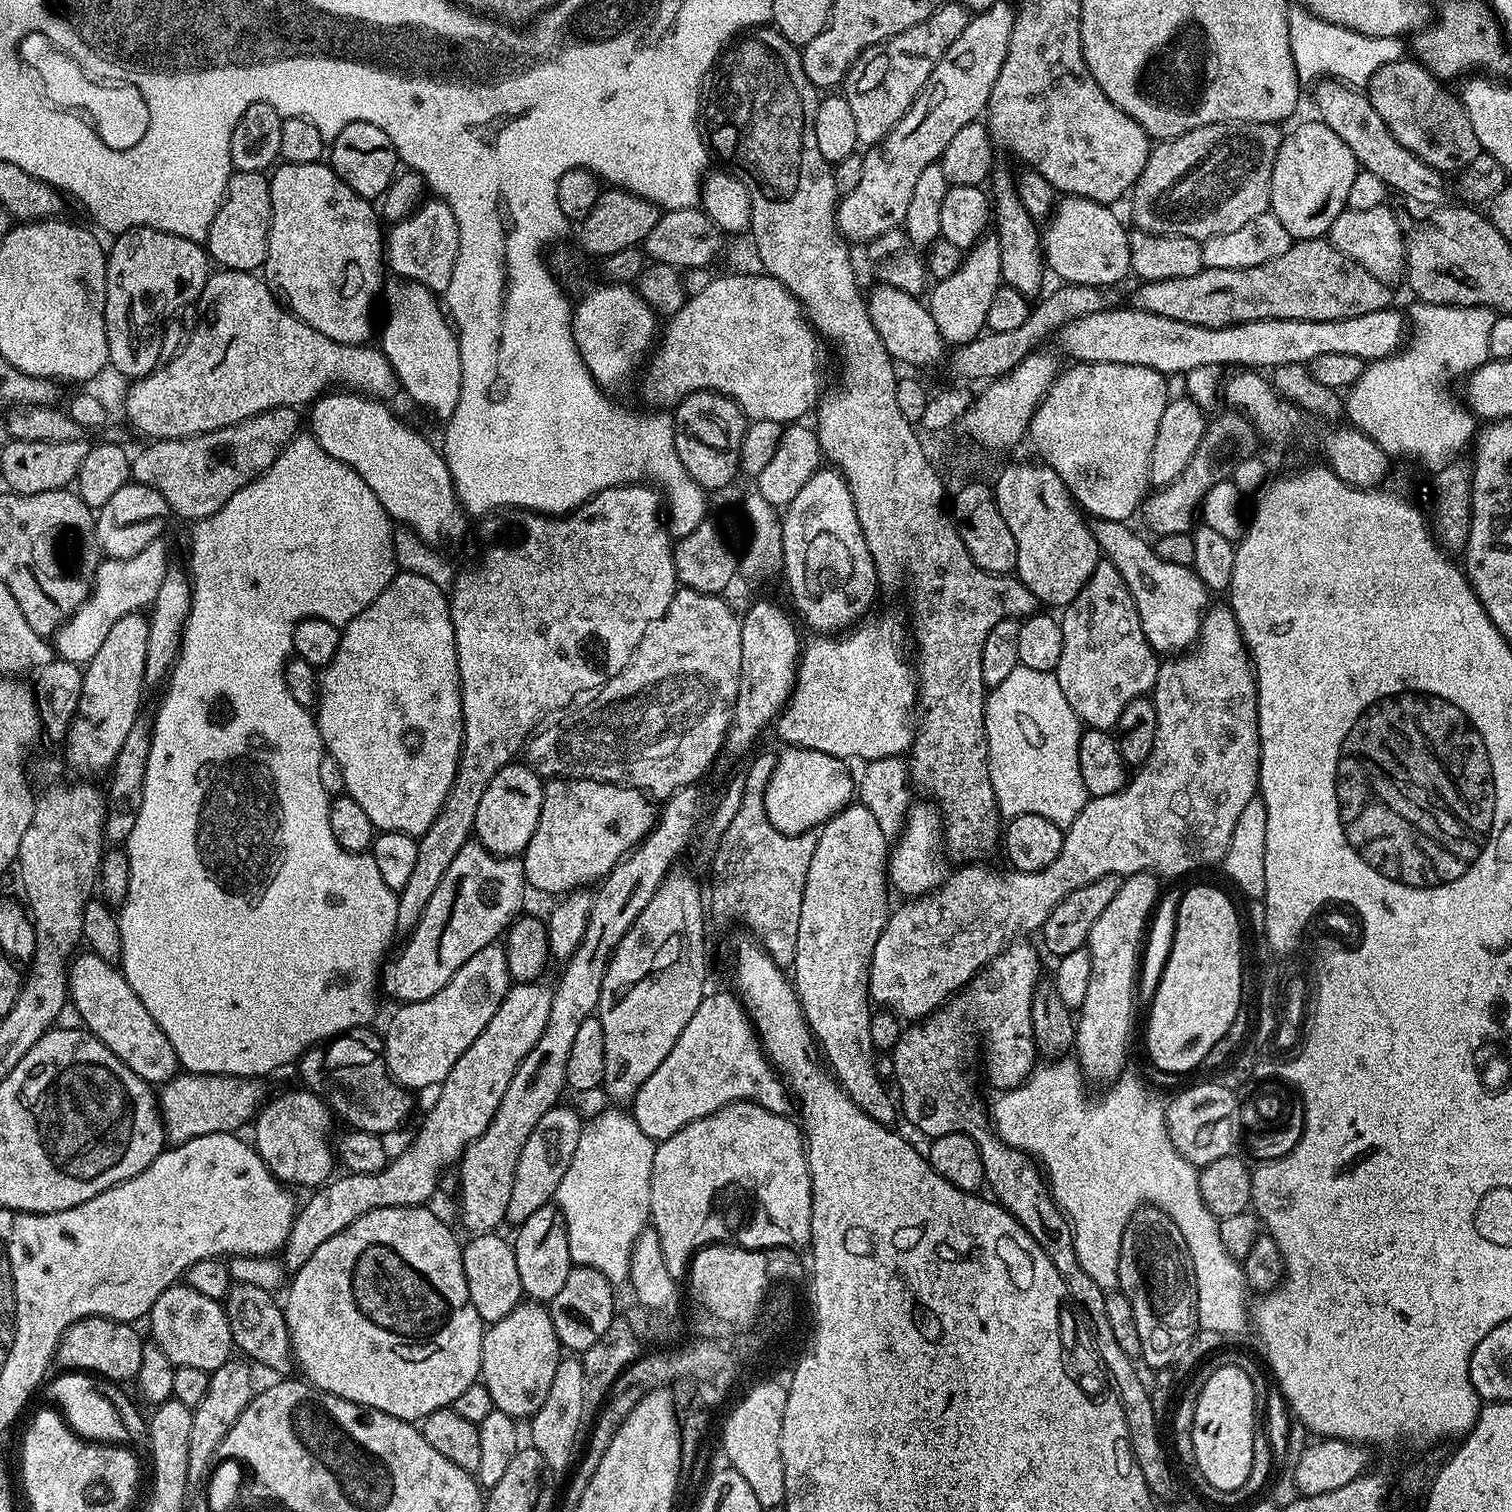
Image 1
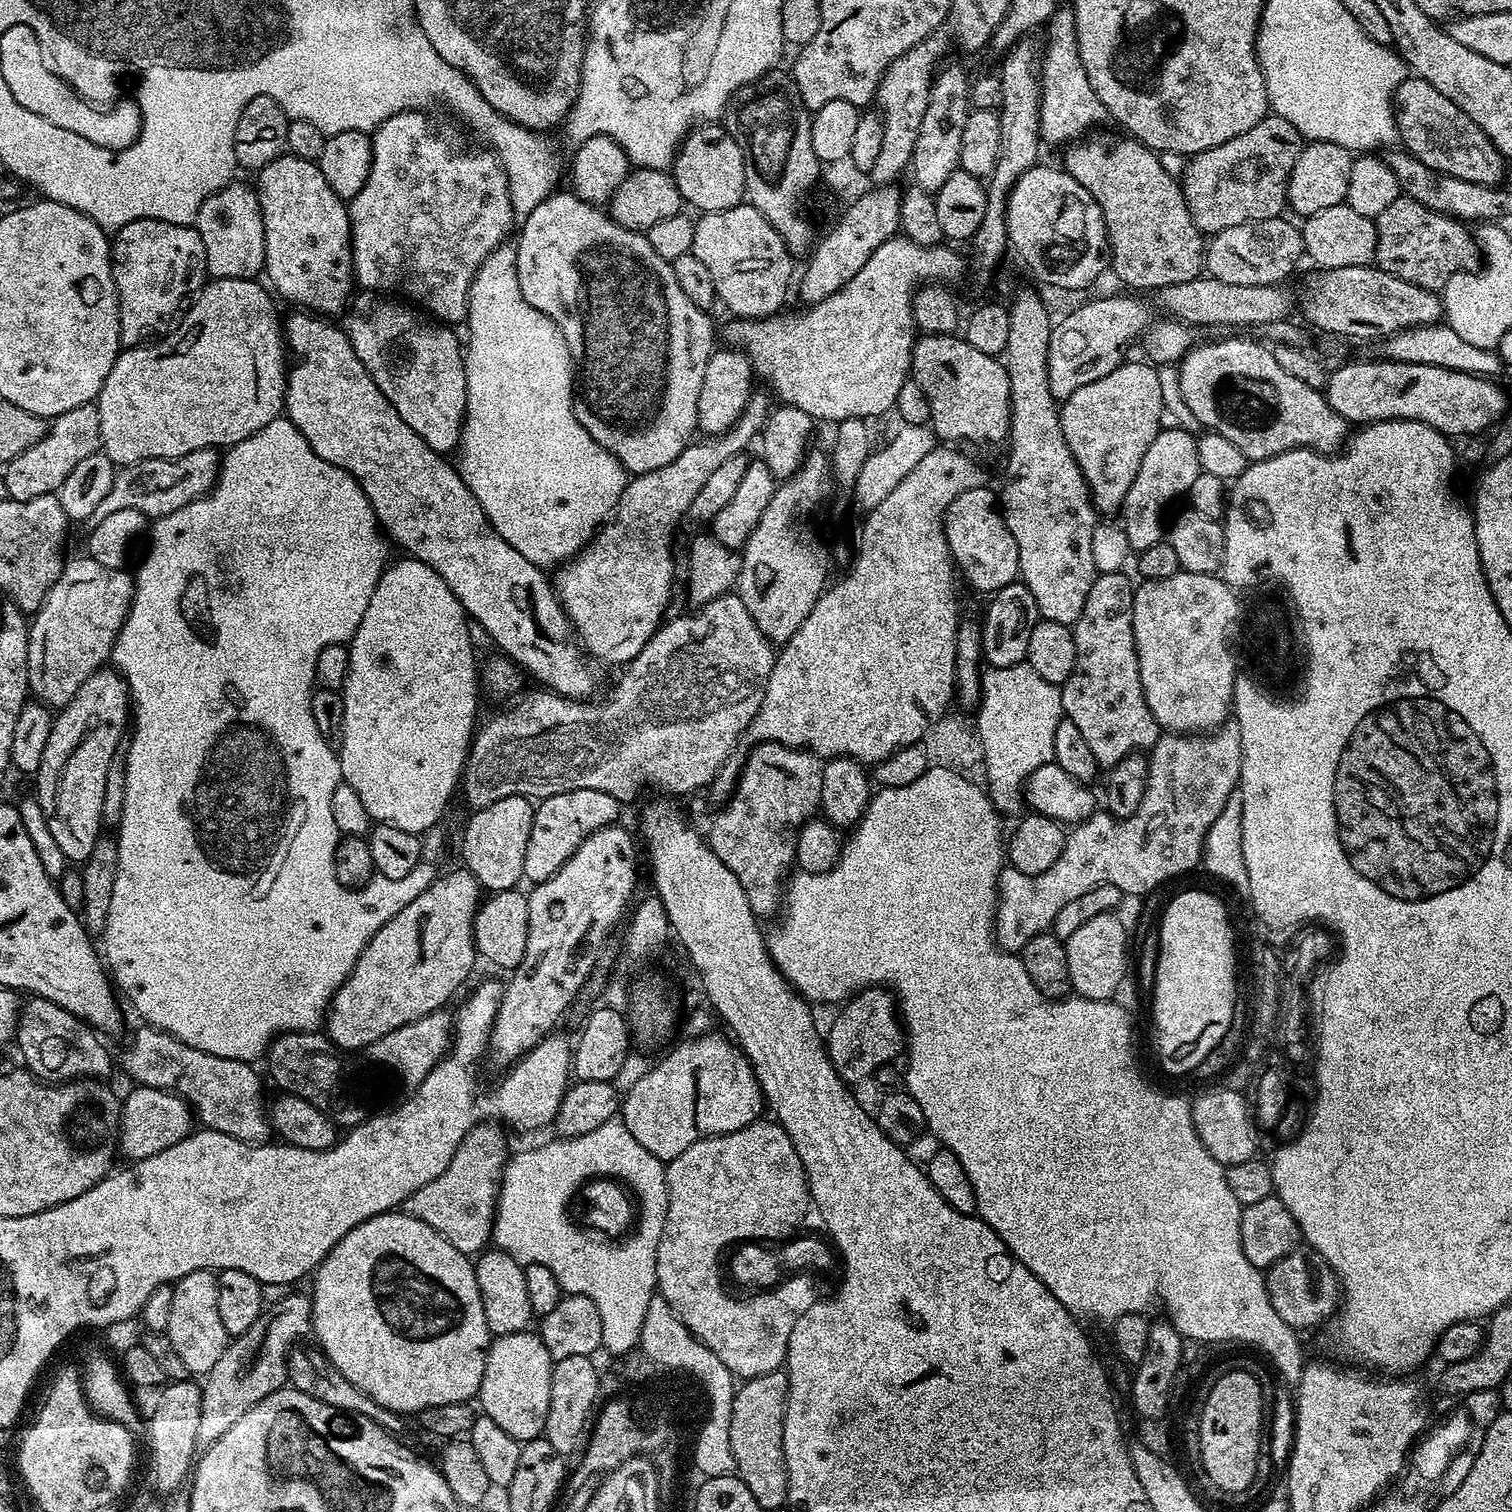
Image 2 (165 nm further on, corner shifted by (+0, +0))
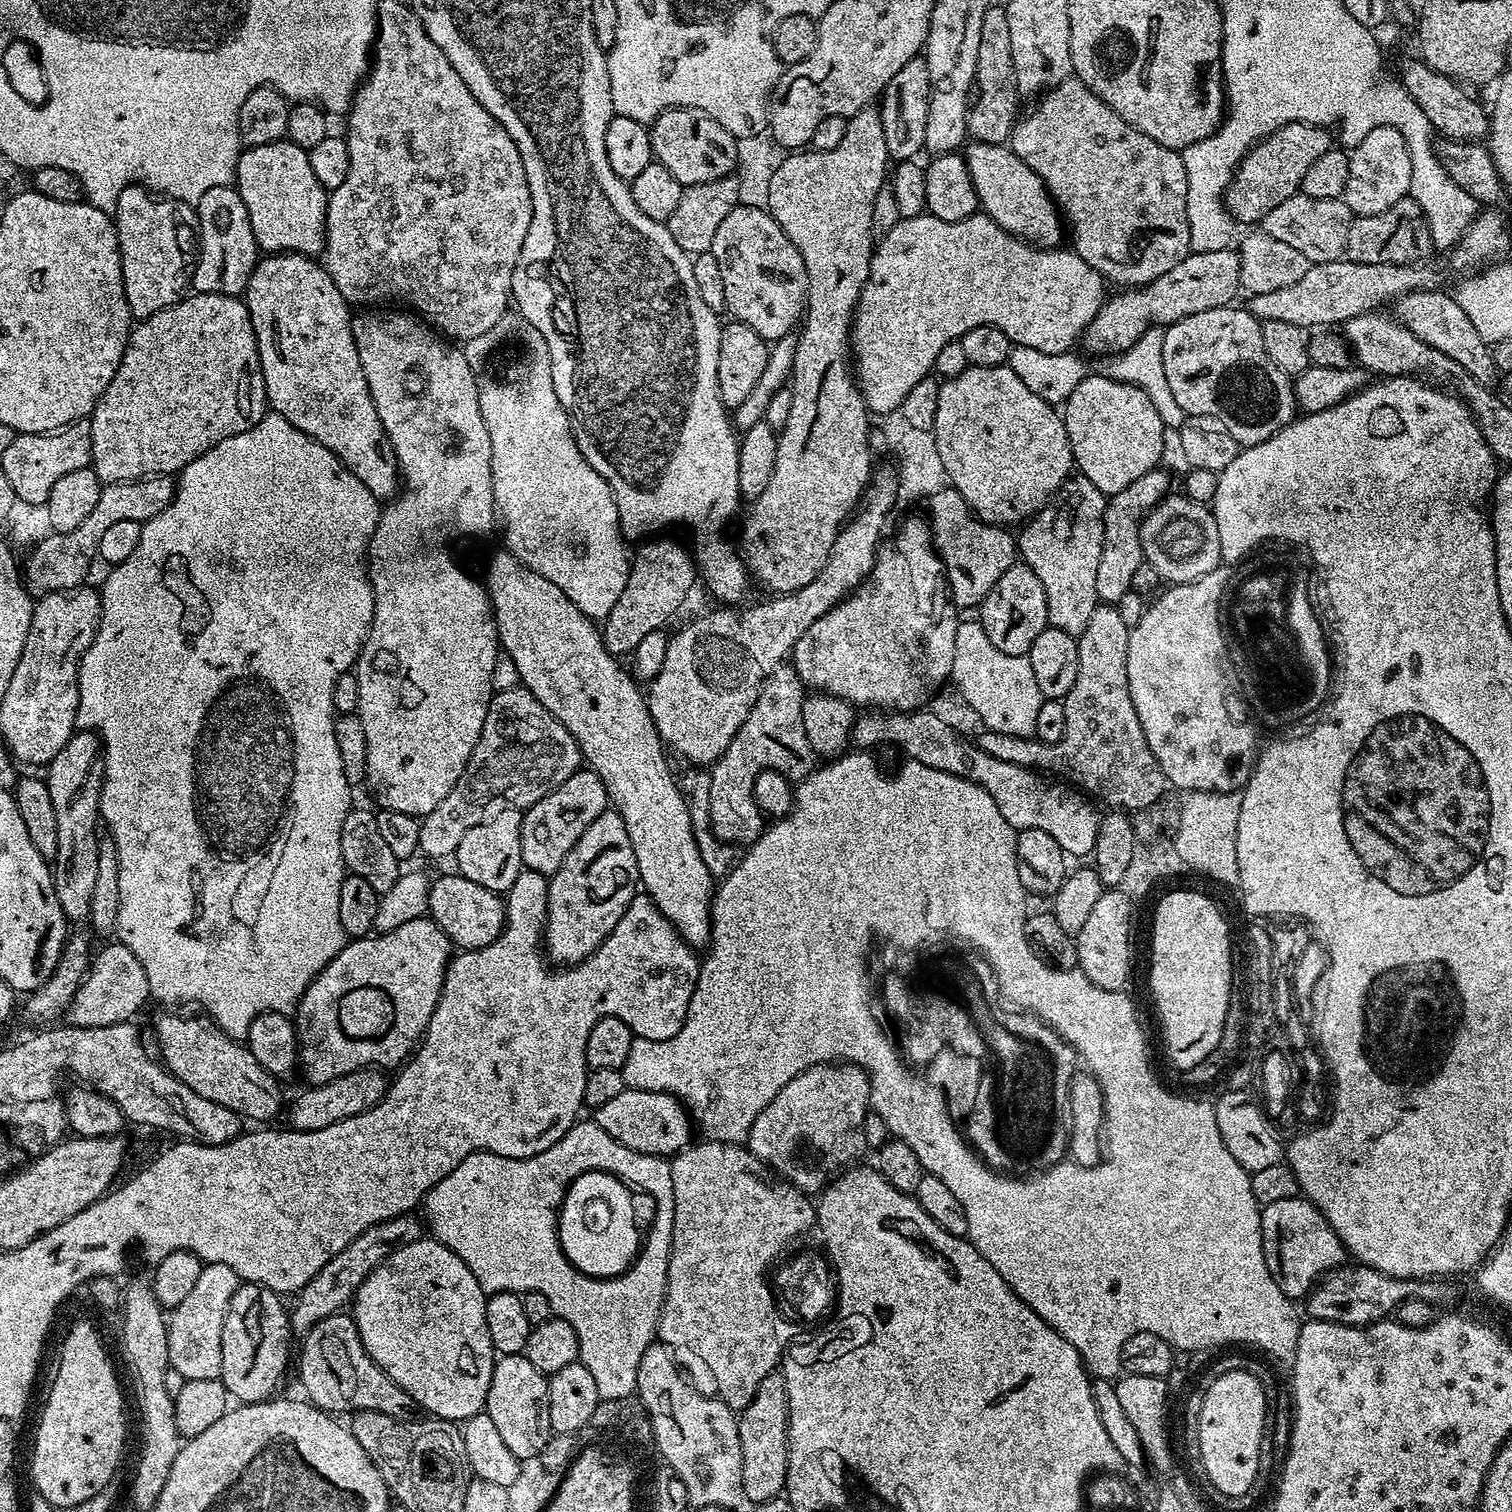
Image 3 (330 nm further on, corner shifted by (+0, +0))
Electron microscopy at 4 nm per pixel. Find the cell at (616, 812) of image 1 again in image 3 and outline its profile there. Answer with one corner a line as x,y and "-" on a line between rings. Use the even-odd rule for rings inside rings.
591,770
576,772
562,786
546,794
538,802
531,804
523,813
522,830
522,862
529,872
540,872
546,878
551,878
562,866
566,854
586,834
586,826
598,818
609,807
608,795
598,778

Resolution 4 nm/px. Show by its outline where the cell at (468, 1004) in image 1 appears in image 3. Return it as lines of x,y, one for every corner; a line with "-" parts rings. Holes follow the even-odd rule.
359,1068
347,1077
334,1079
326,1084
305,1087
305,1092
301,1096
294,1097
293,1100
291,1097
287,1105
287,1127
294,1132
326,1130
326,1126
334,1126
334,1122
362,1115
368,1108
373,1108
380,1102
388,1091
390,1084
384,1076
385,1073
381,1069

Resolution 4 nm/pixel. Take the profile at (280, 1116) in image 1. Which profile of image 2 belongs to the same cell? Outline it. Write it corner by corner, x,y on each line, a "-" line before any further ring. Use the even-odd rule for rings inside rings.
140,1026
140,1029
132,1036
132,1041
128,1044
128,1049
124,1052
124,1068
130,1075
136,1079
137,1085
146,1088
157,1088
158,1090
166,1090
167,1092
174,1092
177,1096
182,1096
186,1103
191,1106
195,1119
200,1120
205,1129
209,1132
221,1132
230,1138
238,1138
244,1140
248,1144
258,1144
267,1141
270,1136
270,1116
266,1111
266,1100
264,1104
264,1084
260,1081
260,1076
255,1072
253,1065
247,1060
235,1060
234,1058
218,1058
214,1054
206,1054
206,1050
194,1050
194,1046
186,1046
178,1038
174,1038
168,1032
161,1032
159,1028
151,1026

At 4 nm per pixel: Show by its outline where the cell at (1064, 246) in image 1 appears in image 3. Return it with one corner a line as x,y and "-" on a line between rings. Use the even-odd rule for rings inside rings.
972,142
967,145
963,158
968,163
983,215
1002,226
1002,230
1037,248
1056,248
1063,236
1065,239
1066,228
1056,201
1046,190
1042,178
1038,178
1038,174
1034,174
1034,170
1030,170
1030,166
1026,166
1026,162
1022,162
1008,144

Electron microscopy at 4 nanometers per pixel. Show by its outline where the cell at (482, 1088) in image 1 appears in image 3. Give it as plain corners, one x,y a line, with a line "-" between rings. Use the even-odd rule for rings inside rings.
605,810
586,826
586,834
578,838
576,845
566,854
562,866
548,880
548,913
544,919
542,947
547,959
556,966
580,964
587,956
593,956
598,946
618,926
622,914
638,895
640,871
634,858
634,846
630,846
630,834
626,834
626,822
614,810

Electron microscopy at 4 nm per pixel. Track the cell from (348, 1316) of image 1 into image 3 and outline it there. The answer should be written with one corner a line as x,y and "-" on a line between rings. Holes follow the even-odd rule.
425,1238
394,1250
368,1275
362,1286
358,1286
350,1315
358,1326
366,1354
410,1394
413,1405
421,1404
428,1411
425,1413
437,1420
463,1422
485,1411
490,1378
498,1359
490,1342
490,1330
486,1330
487,1301
478,1278
470,1274
470,1266
435,1238

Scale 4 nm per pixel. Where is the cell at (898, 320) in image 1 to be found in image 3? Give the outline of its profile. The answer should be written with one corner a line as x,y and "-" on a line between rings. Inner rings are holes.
1007,364
985,368
969,366
962,374
947,377
938,390
938,414
934,414
931,432
937,440
939,457
946,466
951,487
962,494
975,516
988,524
1020,526
1033,519
1074,472
1063,415
1038,398

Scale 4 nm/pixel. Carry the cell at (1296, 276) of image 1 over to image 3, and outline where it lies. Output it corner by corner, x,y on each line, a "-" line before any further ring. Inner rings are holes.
1444,290
1411,292
1395,301
1394,308
1396,308
1394,313
1396,320
1411,330
1419,340
1434,346
1434,350
1442,350
1442,354
1454,358
1454,362
1458,362
1458,366
1462,366
1462,370
1473,376
1479,384
1492,386
1495,385
1495,380
1497,383
1498,372
1496,376
1493,349
1484,341
1482,334
1474,330
1470,318
1466,318
1466,310
1458,306
1455,295
1448,293
1447,296

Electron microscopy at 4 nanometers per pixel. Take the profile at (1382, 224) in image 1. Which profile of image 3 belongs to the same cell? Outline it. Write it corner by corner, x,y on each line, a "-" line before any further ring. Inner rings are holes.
1297,194
1286,198
1279,206
1274,206
1270,214
1258,221
1259,231
1278,238
1278,242
1287,242
1293,250
1300,251
1309,264
1334,262
1344,256
1346,238
1350,238
1350,222
1354,219
1350,206
1344,199
1310,198

